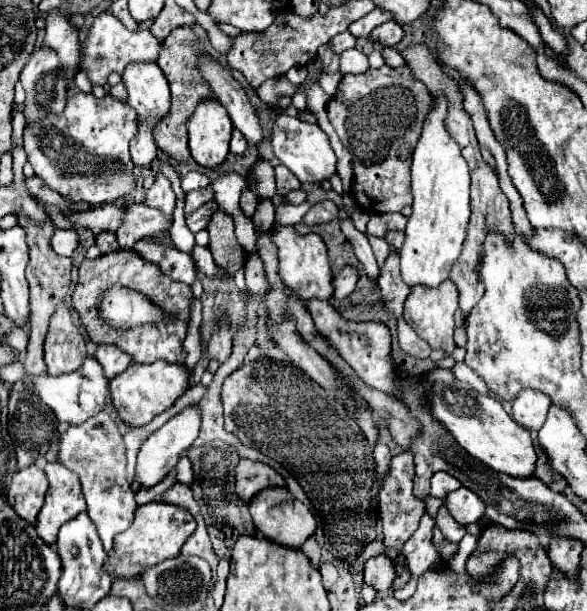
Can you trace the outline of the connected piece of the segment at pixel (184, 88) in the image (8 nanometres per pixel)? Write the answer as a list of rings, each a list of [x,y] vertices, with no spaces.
[[[181,26],[181,28],[175,28],[161,44],[161,52],[159,52],[159,68],[163,70],[165,78],[169,80],[169,86],[171,86],[171,110],[169,114],[159,122],[157,126],[157,132],[155,132],[155,142],[157,146],[167,152],[169,156],[177,158],[177,160],[187,160],[189,158],[189,148],[187,148],[187,120],[191,118],[195,106],[207,98],[207,96],[213,96],[209,84],[201,78],[197,66],[195,66],[195,56],[197,52],[207,52],[205,46],[195,38],[193,30],[187,28],[187,26]]]

